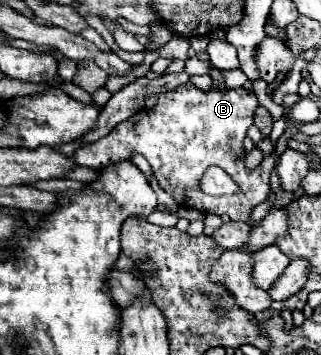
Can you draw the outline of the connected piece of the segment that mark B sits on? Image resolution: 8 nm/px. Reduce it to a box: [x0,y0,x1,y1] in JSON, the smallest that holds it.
[75,83,277,221]

